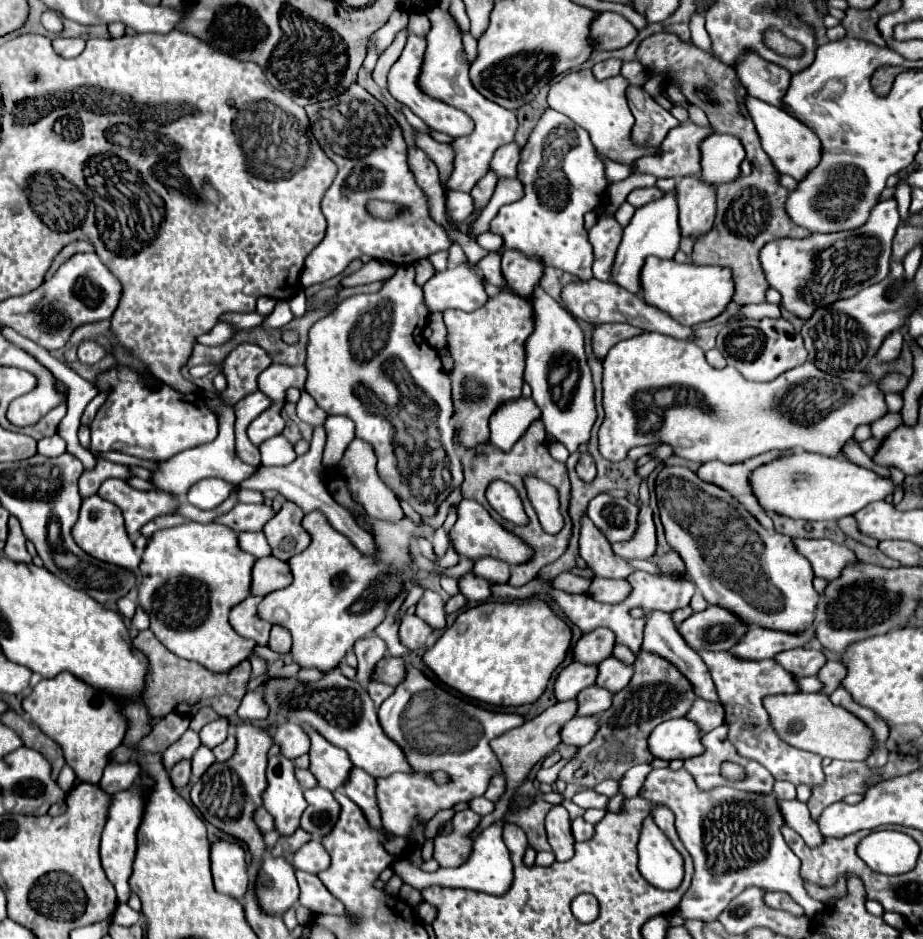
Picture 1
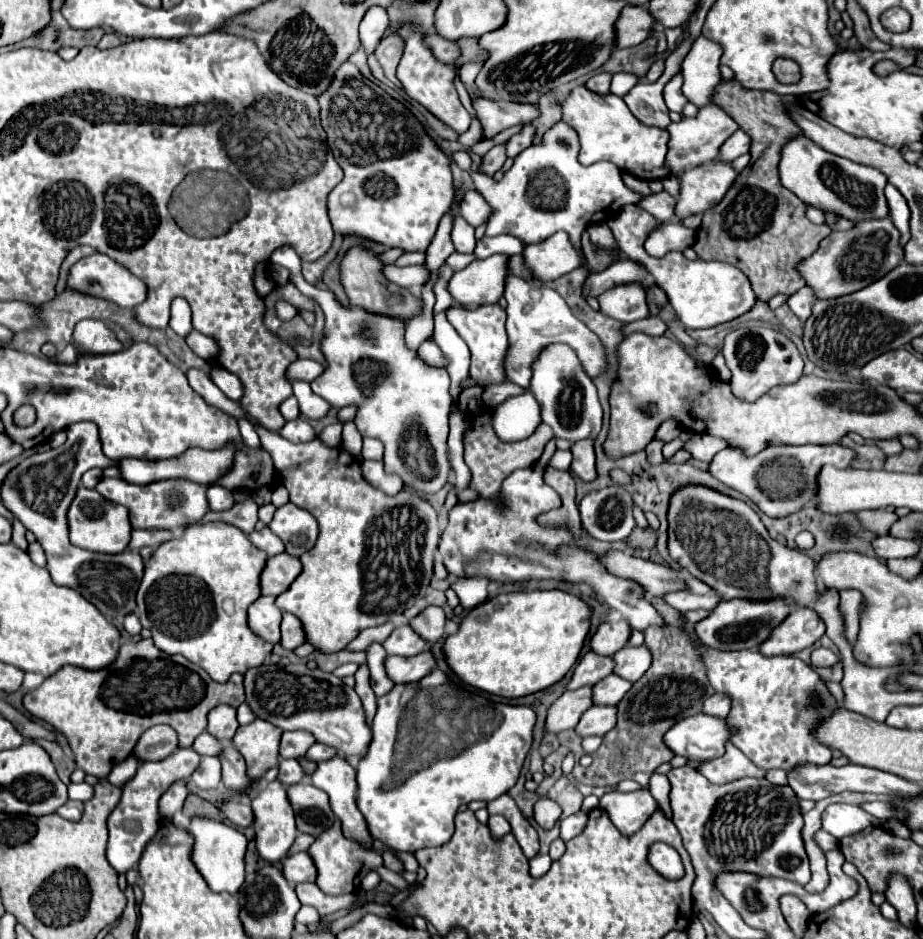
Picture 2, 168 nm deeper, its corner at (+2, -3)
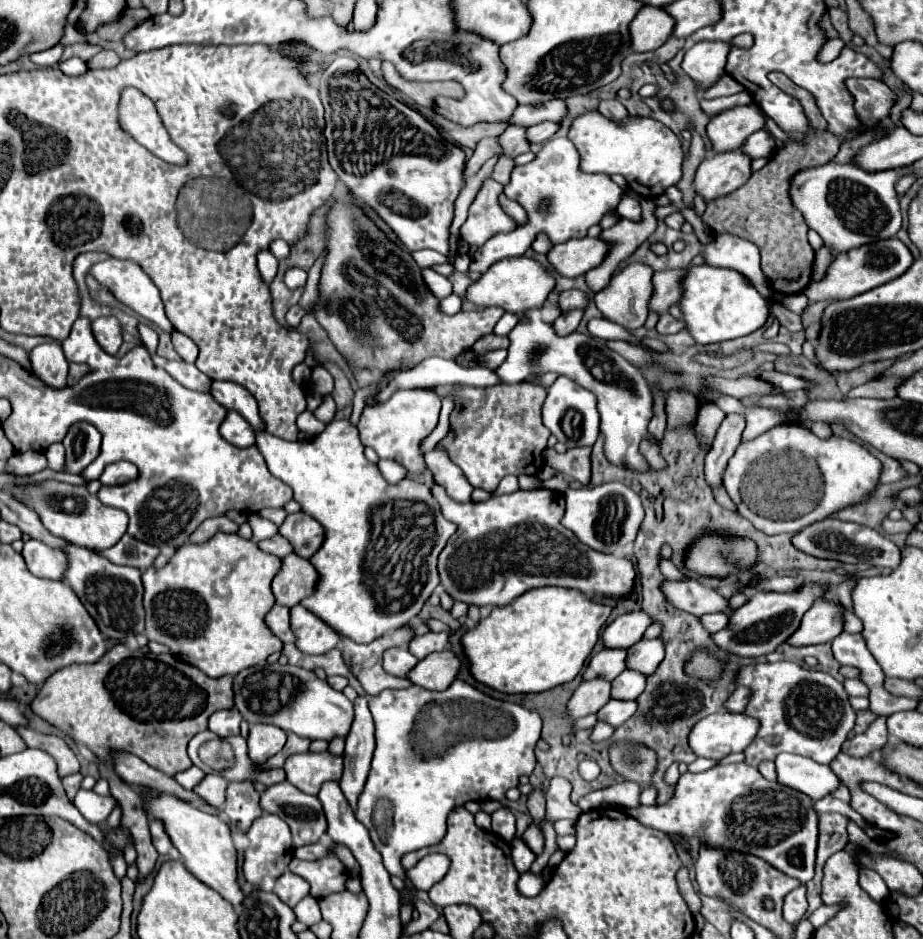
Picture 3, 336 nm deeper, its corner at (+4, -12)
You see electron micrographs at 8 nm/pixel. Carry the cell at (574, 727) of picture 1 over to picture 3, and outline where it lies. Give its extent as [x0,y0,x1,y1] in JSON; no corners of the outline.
[597,700,637,728]

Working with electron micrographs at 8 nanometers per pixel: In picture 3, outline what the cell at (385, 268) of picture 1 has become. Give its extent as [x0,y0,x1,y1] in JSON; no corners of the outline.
[423,268,451,300]

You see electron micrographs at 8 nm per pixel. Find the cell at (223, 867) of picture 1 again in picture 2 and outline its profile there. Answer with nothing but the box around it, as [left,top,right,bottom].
[187,815,247,893]

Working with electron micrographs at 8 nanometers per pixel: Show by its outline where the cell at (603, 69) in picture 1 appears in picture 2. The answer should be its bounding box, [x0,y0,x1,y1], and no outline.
[585,73,611,95]

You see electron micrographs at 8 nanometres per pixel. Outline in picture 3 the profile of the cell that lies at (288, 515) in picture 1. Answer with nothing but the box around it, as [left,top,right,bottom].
[279,512,325,558]

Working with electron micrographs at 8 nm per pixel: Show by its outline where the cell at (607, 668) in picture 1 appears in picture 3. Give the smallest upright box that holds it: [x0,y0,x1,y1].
[627,638,665,676]

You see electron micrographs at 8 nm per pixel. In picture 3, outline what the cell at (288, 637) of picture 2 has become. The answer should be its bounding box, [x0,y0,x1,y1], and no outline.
[291,606,337,654]

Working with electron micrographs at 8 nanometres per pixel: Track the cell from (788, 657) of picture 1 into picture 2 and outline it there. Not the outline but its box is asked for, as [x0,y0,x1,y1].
[811,647,841,667]

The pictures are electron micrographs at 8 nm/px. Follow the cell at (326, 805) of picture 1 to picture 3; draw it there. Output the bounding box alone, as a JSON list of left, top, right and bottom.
[261,782,327,848]

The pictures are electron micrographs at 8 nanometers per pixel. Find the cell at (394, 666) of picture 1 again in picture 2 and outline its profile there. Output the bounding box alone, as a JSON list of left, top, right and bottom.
[385,649,437,683]

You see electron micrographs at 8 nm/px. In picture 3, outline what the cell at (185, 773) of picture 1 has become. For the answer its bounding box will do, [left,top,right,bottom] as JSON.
[149,820,173,854]

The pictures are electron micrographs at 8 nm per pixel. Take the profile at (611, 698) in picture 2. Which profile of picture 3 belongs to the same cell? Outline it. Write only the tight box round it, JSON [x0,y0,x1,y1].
[611,670,645,700]

